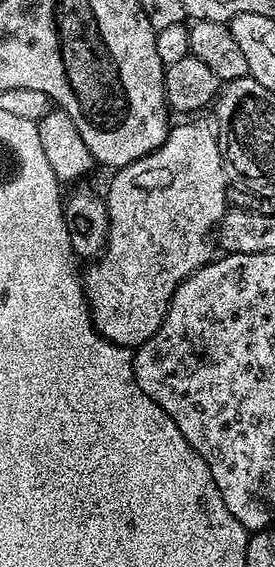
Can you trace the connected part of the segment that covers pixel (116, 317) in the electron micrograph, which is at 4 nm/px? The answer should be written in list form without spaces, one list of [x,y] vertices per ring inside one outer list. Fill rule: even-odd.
[[[175,123],[171,127],[166,141],[155,152],[149,152],[144,158],[117,169],[111,176],[114,177],[110,180],[110,189],[105,189],[104,192],[106,213],[110,219],[110,233],[106,239],[106,251],[101,259],[91,263],[87,267],[90,269],[84,272],[84,291],[86,303],[90,306],[90,317],[94,320],[94,331],[99,332],[104,339],[110,340],[113,344],[119,344],[121,348],[134,350],[137,349],[139,344],[144,343],[148,338],[152,338],[152,334],[156,334],[156,330],[160,330],[160,326],[168,314],[168,306],[172,302],[178,287],[196,269],[210,263],[212,259],[212,253],[210,253],[212,237],[215,235],[216,229],[221,225],[222,215],[228,211],[228,187],[226,188],[228,169],[222,162],[222,145],[218,139],[218,133],[211,125],[209,128],[206,124]]]

